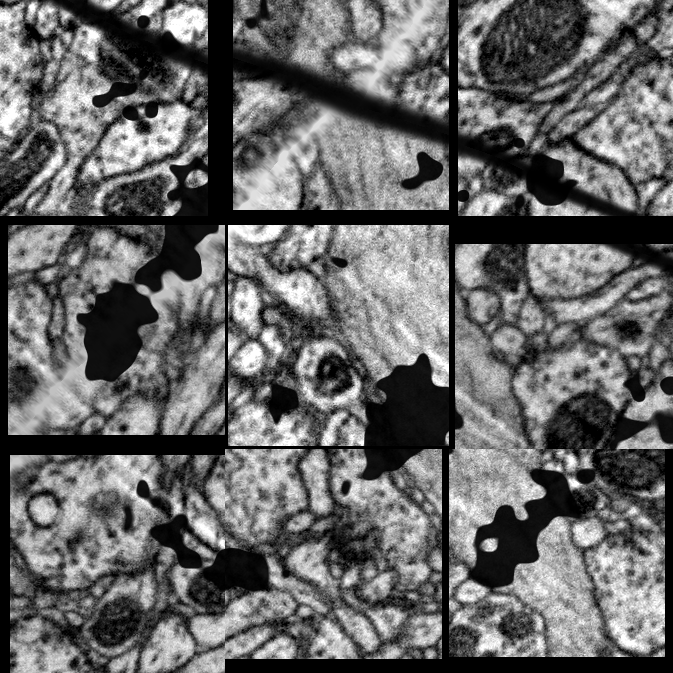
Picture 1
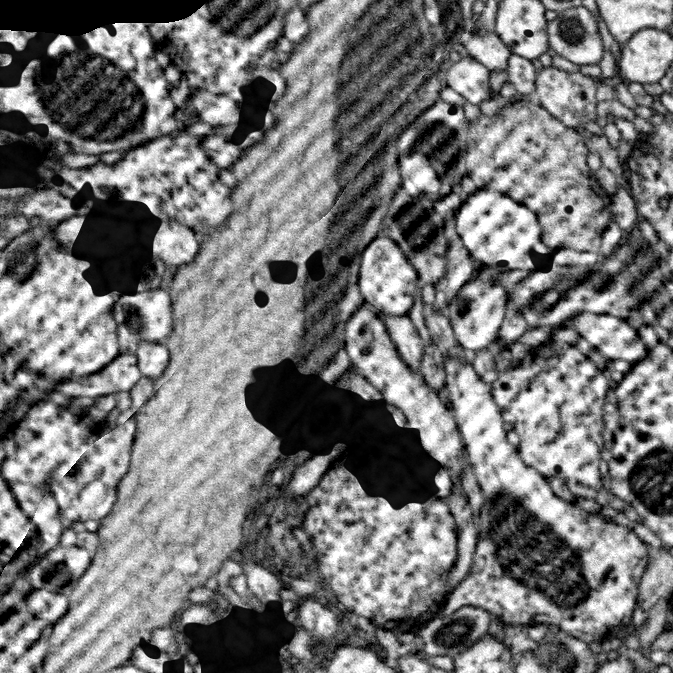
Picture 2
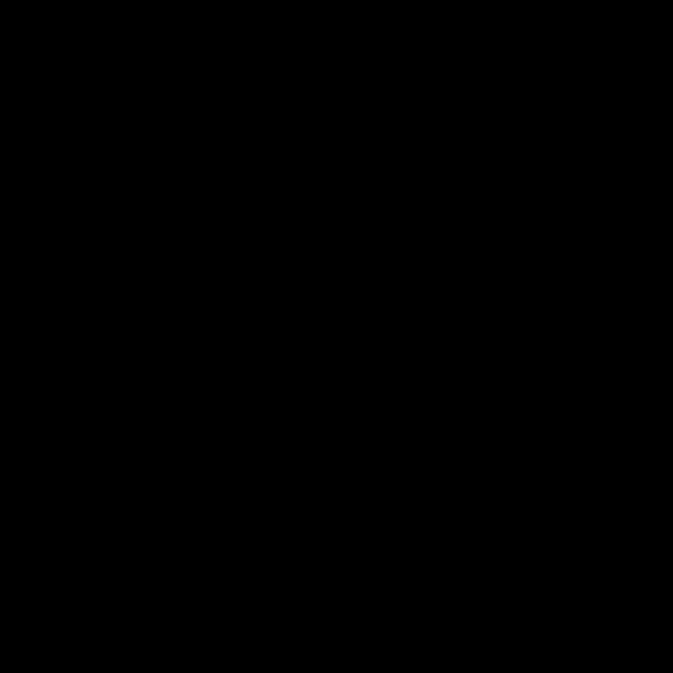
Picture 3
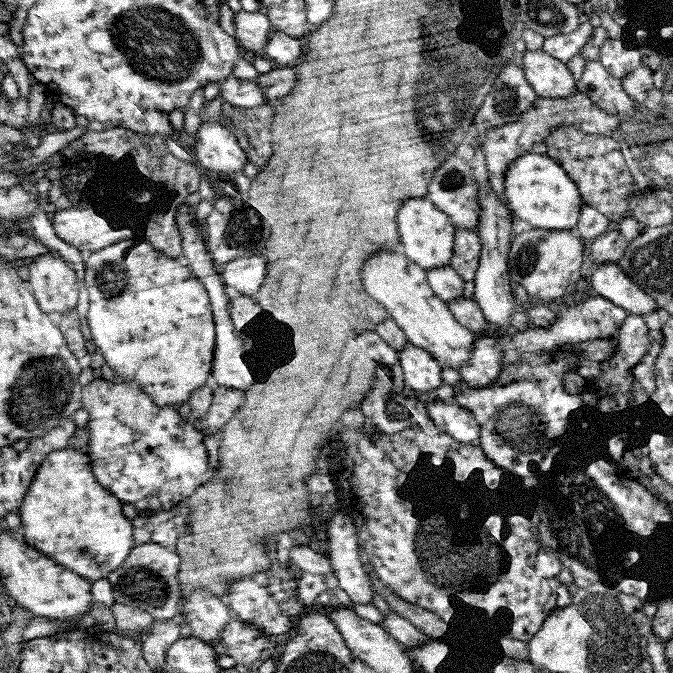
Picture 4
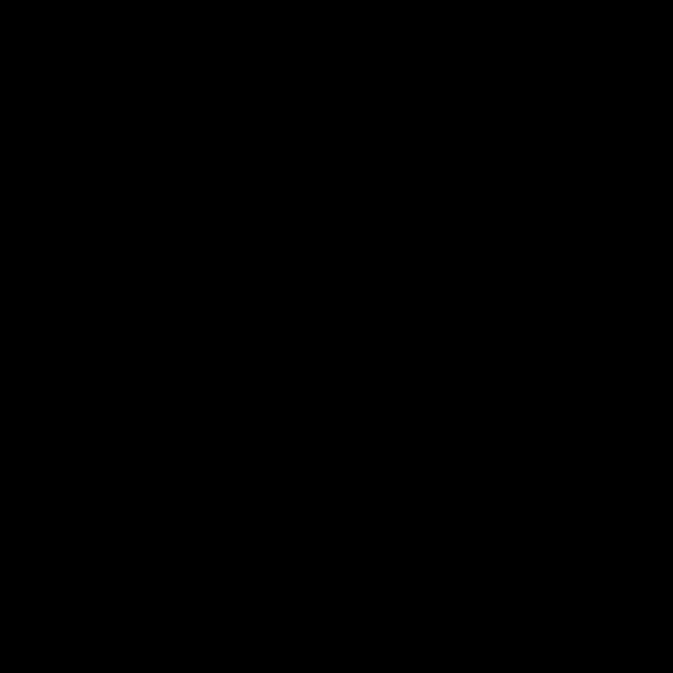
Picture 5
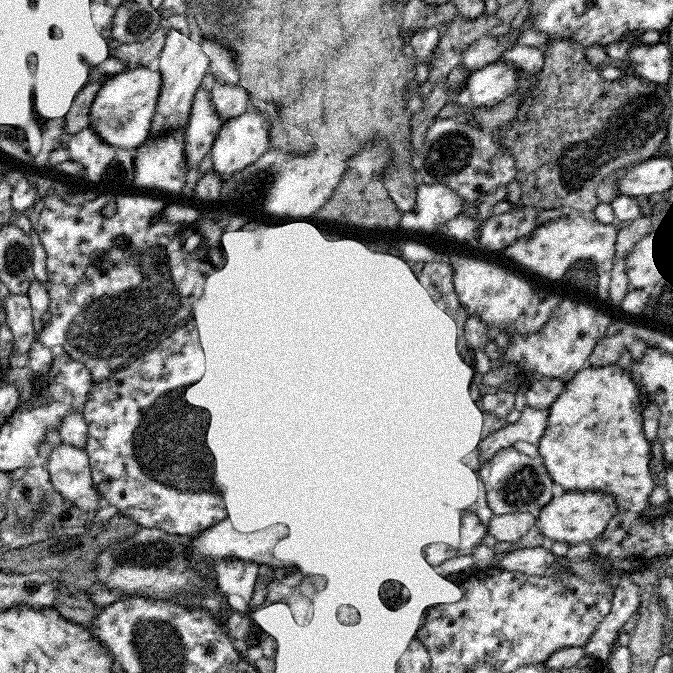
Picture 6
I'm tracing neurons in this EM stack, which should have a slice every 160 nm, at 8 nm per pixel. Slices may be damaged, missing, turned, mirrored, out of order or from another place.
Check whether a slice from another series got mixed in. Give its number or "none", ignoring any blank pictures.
none

